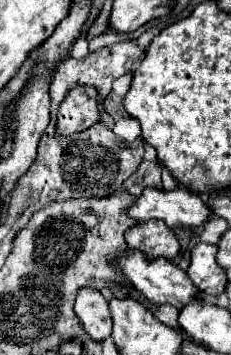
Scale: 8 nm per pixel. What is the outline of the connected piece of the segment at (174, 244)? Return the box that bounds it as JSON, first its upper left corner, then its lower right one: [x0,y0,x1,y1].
[124,221,180,259]

